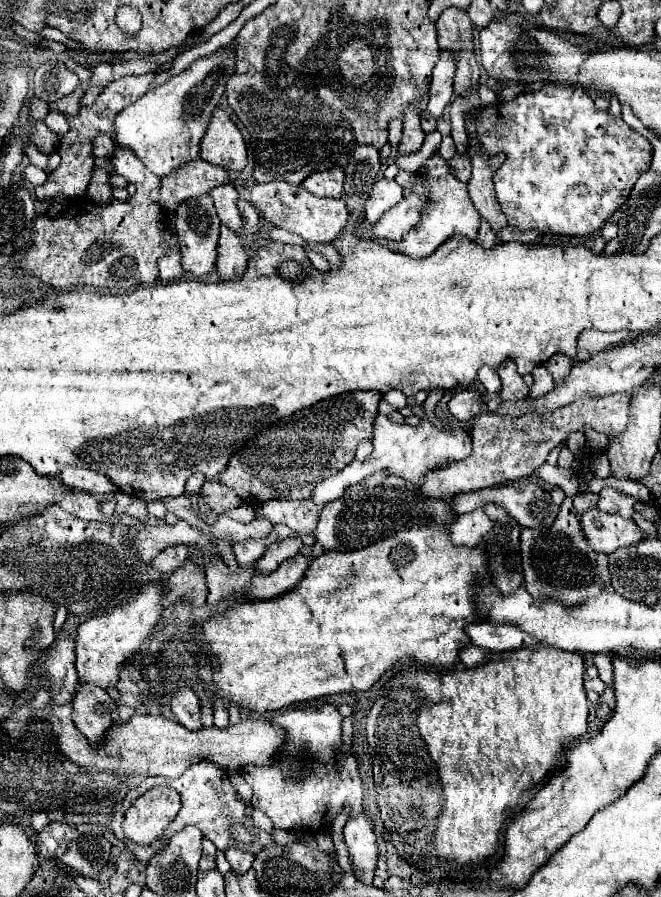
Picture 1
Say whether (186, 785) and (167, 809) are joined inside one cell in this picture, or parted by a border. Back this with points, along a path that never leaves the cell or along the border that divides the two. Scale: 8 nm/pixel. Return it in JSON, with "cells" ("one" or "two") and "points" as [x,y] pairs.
{"cells":"two","points":[[150,845],[160,840],[162,836],[165,836],[168,826],[174,821],[181,808],[180,793],[176,789],[165,785]]}

